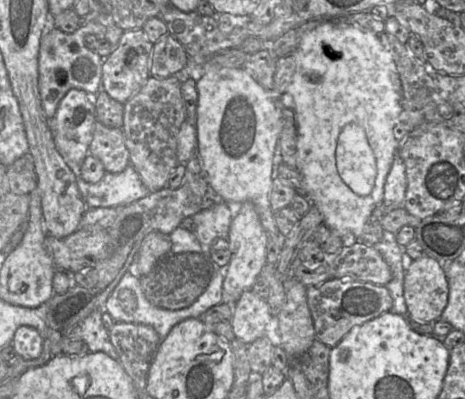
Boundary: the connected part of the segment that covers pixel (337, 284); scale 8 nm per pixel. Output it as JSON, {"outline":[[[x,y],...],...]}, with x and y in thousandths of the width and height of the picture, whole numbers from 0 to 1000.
{"outline":[[[714,697],[686,714],[660,717],[658,734],[680,850],[710,872],[720,870],[761,817],[841,779],[845,767],[834,724],[794,707]]]}

